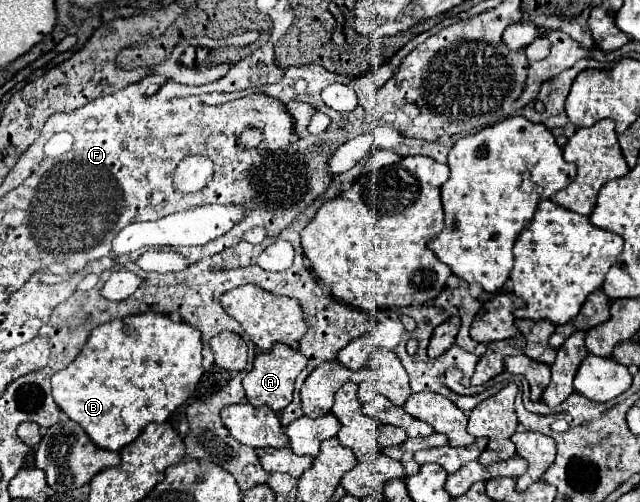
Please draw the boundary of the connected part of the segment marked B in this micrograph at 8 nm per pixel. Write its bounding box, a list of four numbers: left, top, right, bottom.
[52,312,204,450]

